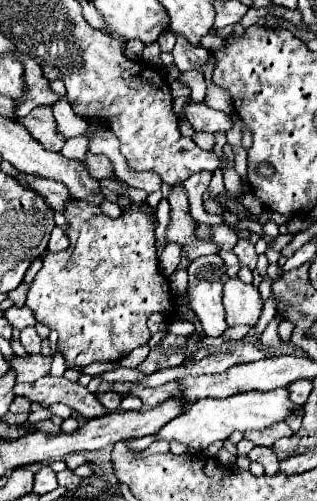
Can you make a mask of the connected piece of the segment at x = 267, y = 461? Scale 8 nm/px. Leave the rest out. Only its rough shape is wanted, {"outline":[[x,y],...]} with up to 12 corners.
{"outline":[[253,447],[251,461],[259,461],[267,475],[279,471],[279,459],[271,447]]}

